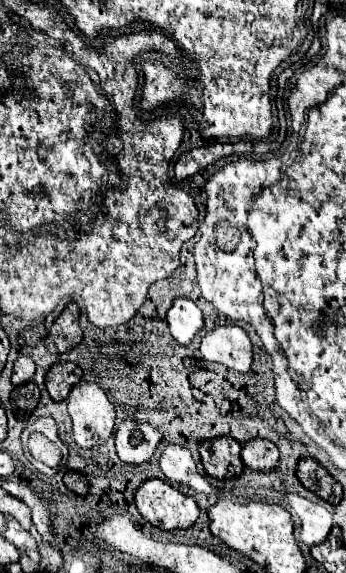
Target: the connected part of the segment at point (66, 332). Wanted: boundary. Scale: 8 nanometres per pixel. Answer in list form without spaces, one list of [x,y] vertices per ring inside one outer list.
[[[69,303],[55,319],[45,345],[49,353],[65,353],[75,345],[79,345],[81,339],[83,339],[83,331],[79,325],[79,305]]]

